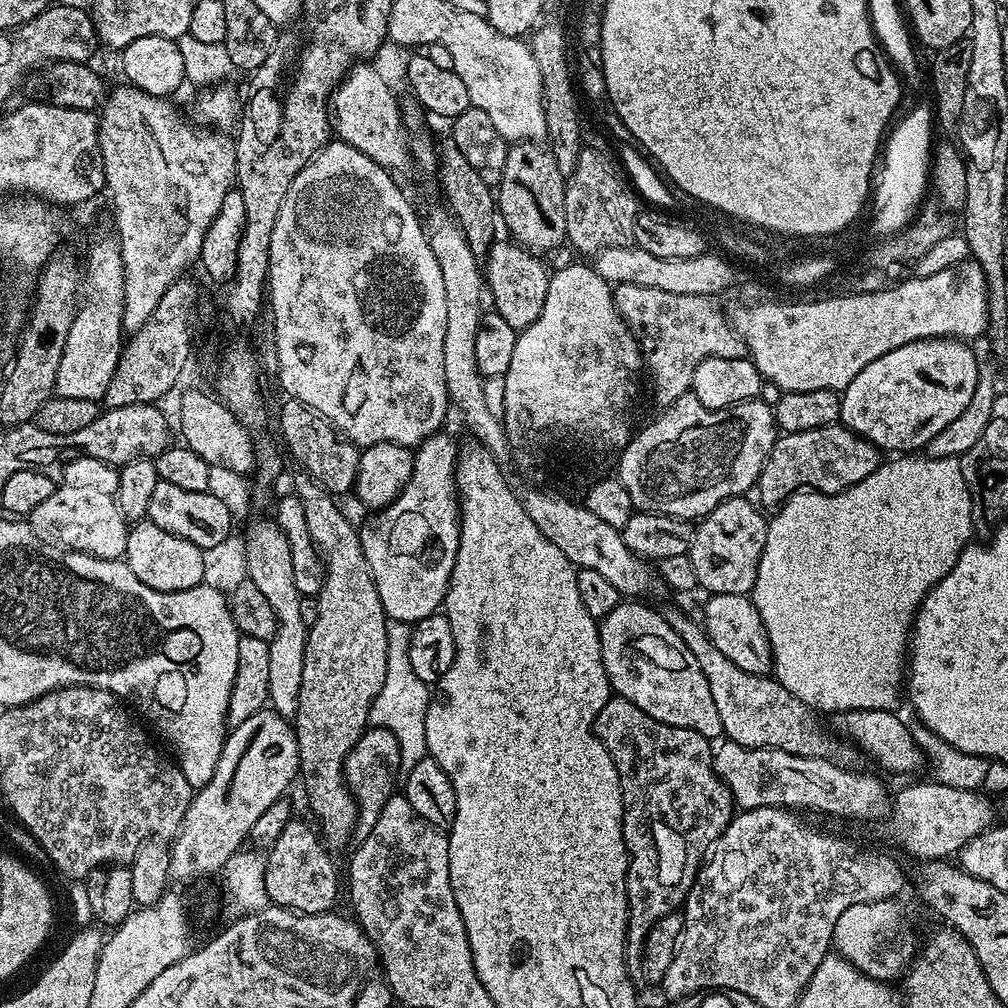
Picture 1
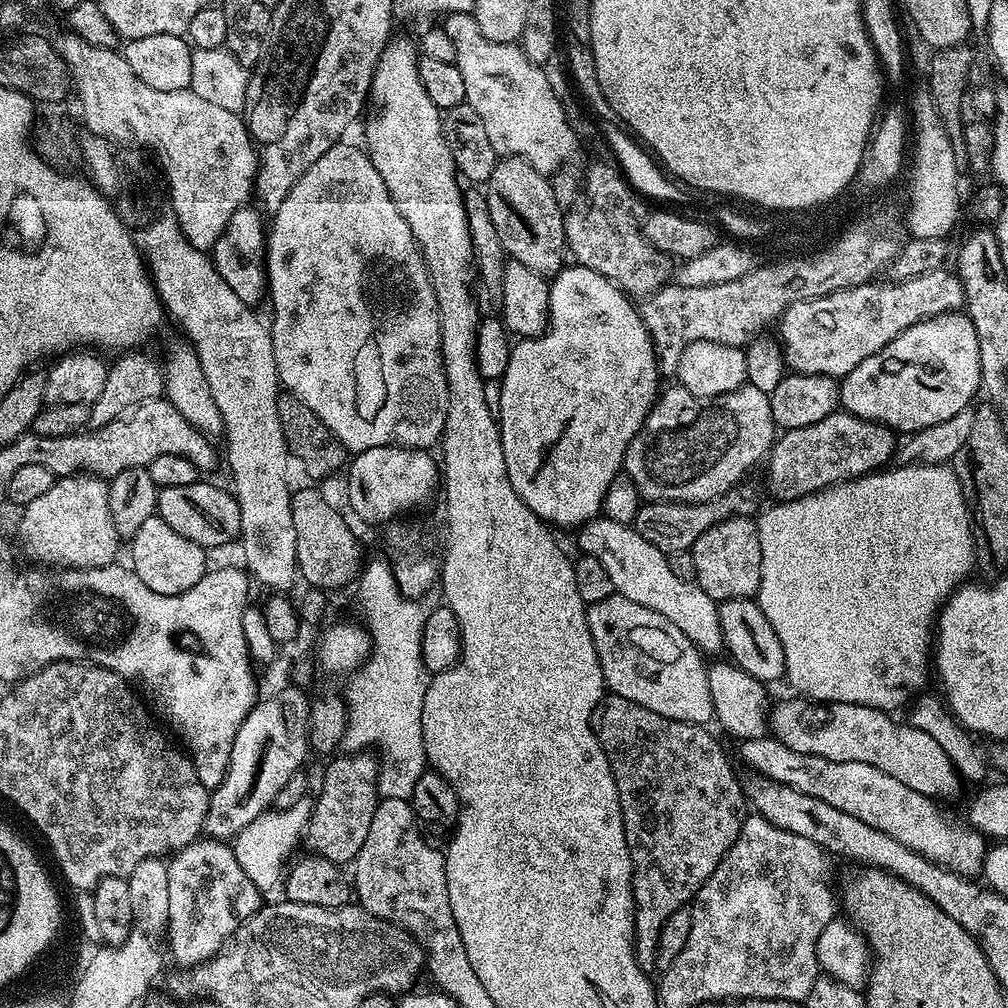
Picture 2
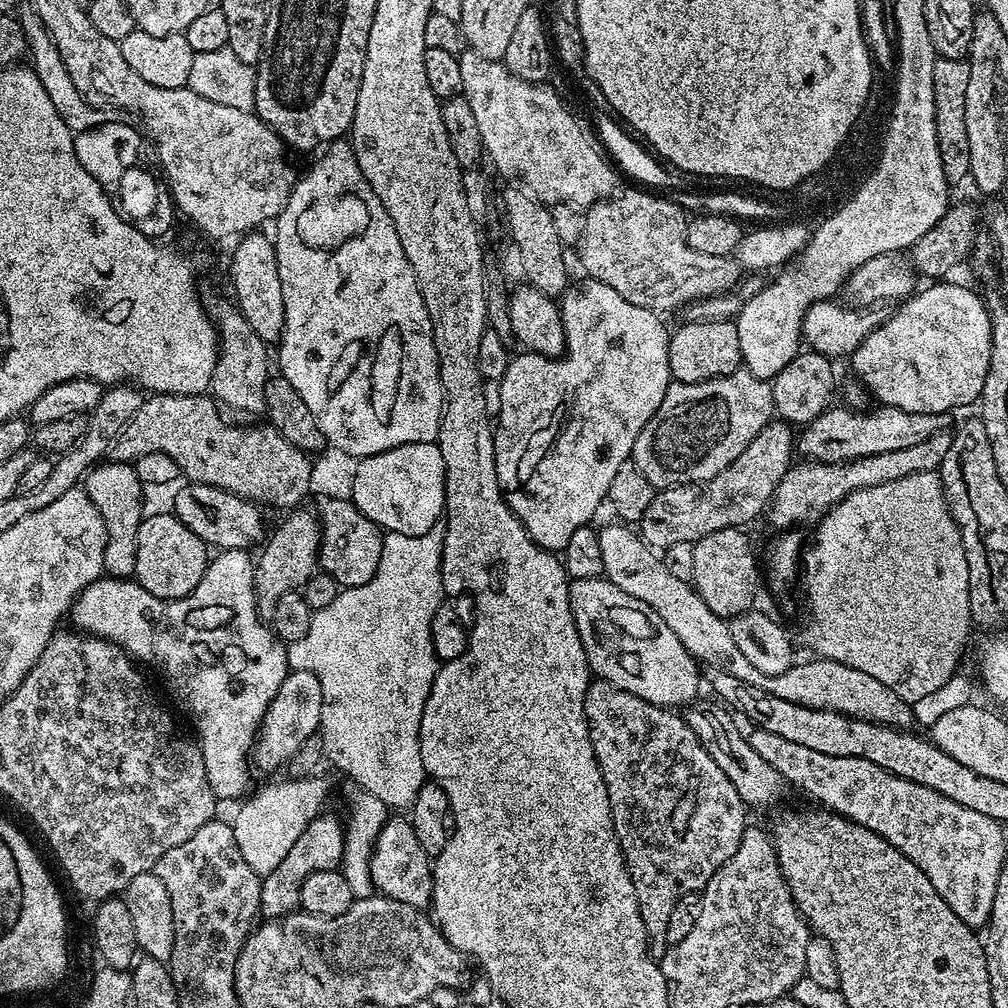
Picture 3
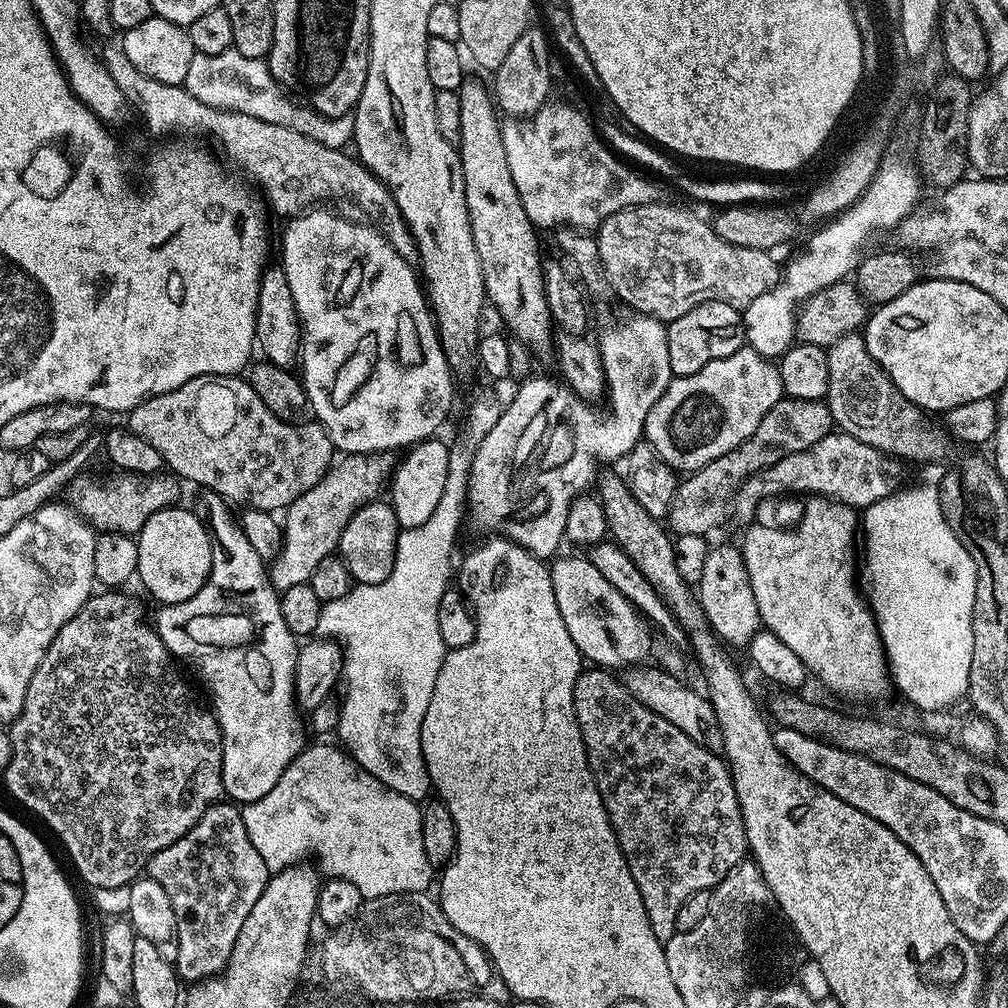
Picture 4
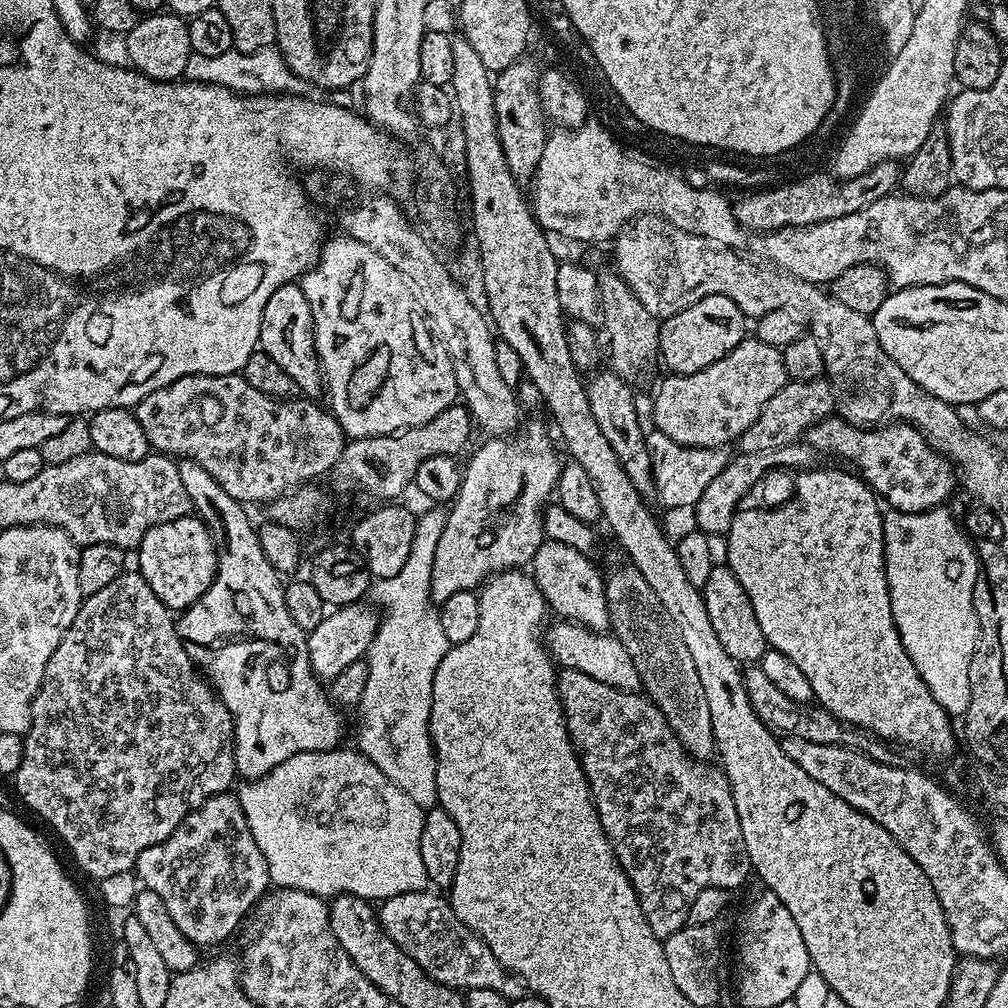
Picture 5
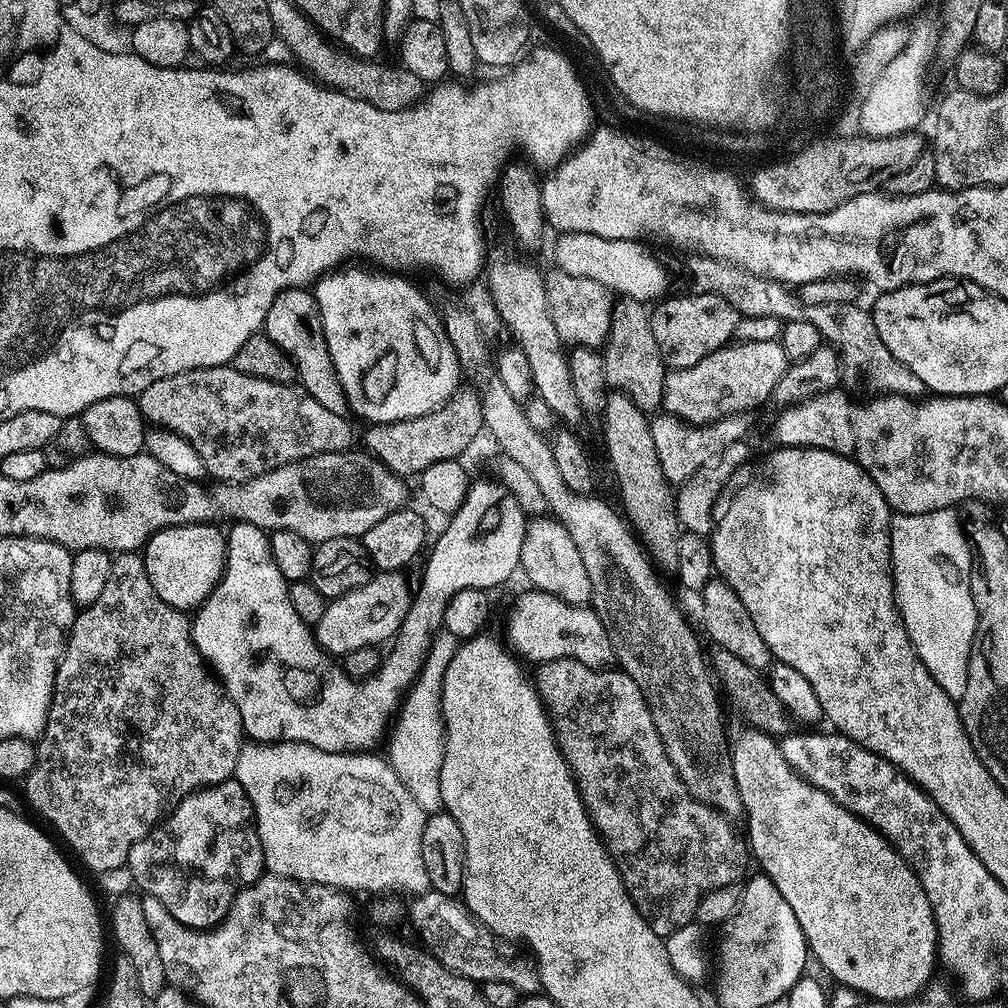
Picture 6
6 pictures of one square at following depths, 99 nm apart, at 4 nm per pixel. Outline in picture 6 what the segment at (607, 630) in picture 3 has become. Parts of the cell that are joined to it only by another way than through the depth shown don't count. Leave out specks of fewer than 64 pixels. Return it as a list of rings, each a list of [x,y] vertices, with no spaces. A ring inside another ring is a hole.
[[[545,514],[529,519],[524,525],[522,538],[522,554],[519,571],[529,580],[531,587],[537,592],[554,594],[567,604],[587,605],[592,598],[590,578],[586,575],[586,566],[578,555],[578,546],[574,546],[574,538],[551,515]]]

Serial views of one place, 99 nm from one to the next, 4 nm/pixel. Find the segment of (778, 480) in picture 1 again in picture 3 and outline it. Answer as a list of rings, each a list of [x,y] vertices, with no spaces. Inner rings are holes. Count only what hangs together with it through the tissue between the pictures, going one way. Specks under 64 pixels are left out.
[[[833,406],[816,420],[811,420],[798,436],[798,452],[805,461],[821,464],[845,464],[848,460],[866,458],[870,454],[886,454],[890,450],[903,450],[917,442],[926,442],[939,432],[953,427],[952,416],[938,414],[914,414],[906,410],[878,406],[874,412],[851,412],[848,408]]]

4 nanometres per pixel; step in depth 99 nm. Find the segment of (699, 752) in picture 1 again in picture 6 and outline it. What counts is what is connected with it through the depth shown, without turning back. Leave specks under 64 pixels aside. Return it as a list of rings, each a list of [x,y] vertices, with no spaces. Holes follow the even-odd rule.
[[[551,660],[545,664],[539,665],[535,669],[536,678],[534,677],[534,689],[539,697],[540,704],[543,705],[544,712],[547,713],[548,720],[552,723],[552,731],[556,733],[556,743],[560,747],[560,753],[568,763],[568,769],[572,772],[573,779],[576,780],[576,789],[580,792],[580,798],[584,803],[584,809],[588,812],[589,819],[592,820],[592,826],[596,829],[596,835],[603,841],[605,848],[608,849],[608,855],[616,861],[616,869],[620,872],[622,882],[634,902],[634,906],[642,914],[644,921],[658,934],[661,938],[667,938],[674,934],[682,926],[693,923],[698,902],[702,902],[705,892],[718,890],[727,884],[737,883],[747,866],[750,864],[750,852],[746,847],[745,841],[740,840],[732,833],[732,828],[727,824],[725,817],[711,808],[708,804],[703,804],[696,800],[688,793],[682,778],[674,770],[674,766],[668,760],[666,750],[662,746],[662,738],[654,726],[654,718],[642,698],[642,690],[627,674],[617,670],[612,666],[603,668],[591,668],[577,660]]]

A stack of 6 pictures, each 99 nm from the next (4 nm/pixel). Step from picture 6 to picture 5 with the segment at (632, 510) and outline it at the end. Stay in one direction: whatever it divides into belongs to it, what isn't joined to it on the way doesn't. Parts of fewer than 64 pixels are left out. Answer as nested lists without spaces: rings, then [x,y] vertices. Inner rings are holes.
[[[611,370],[600,371],[593,371],[586,380],[588,401],[590,410],[594,413],[594,422],[598,422],[598,430],[602,430],[602,438],[606,438],[614,454],[618,454],[618,462],[622,462],[622,470],[626,470],[630,482],[640,491],[641,496],[651,497],[654,489],[646,428],[640,425],[640,416],[636,413],[636,400],[632,397],[632,388],[623,375]]]

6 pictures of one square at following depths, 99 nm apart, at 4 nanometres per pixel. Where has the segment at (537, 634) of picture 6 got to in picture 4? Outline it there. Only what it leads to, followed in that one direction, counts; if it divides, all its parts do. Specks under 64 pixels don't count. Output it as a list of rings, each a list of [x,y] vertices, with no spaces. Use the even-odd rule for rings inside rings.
[[[633,666],[623,673],[622,682],[654,714],[666,718],[666,722],[674,722],[686,738],[694,738],[698,746],[709,748],[712,752],[719,753],[724,747],[722,738],[722,726],[718,726],[718,714],[714,714],[714,706],[709,702],[703,691],[695,692],[683,684],[680,676],[671,676],[659,666]]]

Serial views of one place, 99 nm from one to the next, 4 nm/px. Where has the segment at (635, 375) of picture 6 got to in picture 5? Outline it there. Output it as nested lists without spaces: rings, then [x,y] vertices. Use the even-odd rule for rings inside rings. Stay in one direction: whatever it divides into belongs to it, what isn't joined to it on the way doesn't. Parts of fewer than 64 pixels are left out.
[[[601,271],[597,275],[600,294],[599,315],[608,334],[609,367],[611,371],[624,376],[630,368],[646,366],[652,358],[655,359],[660,349],[660,322],[646,310],[619,273],[609,272]]]

